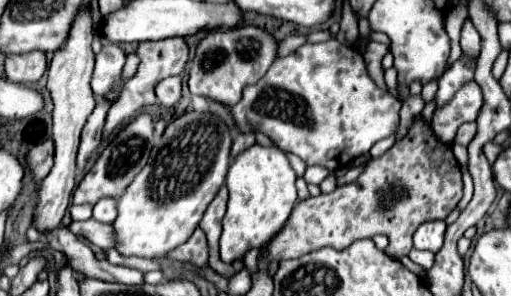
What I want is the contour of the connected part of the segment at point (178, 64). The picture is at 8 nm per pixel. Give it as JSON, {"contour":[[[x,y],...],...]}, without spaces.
{"contour":[[[182,37],[160,39],[160,41],[144,41],[144,43],[138,45],[136,53],[140,55],[140,67],[138,67],[136,75],[124,85],[118,101],[110,107],[108,117],[106,117],[106,131],[104,131],[104,135],[116,133],[126,121],[136,117],[136,113],[144,111],[148,105],[154,105],[156,103],[156,95],[154,95],[156,83],[166,79],[166,77],[180,75],[184,71],[186,61],[188,61],[188,45],[184,43]]]}

